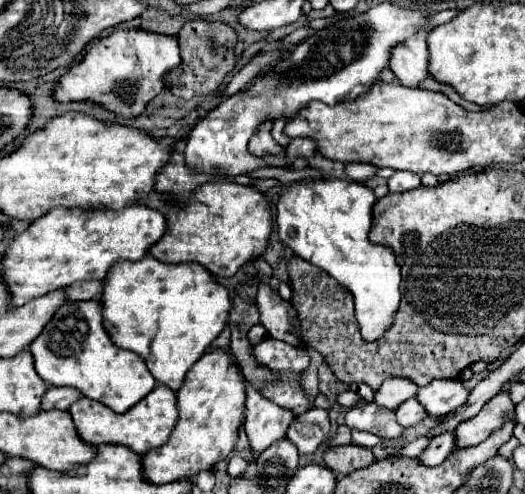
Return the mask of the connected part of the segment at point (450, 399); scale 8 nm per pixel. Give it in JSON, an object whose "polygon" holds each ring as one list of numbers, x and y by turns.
{"polygon":[[434,380,416,392,416,400,424,406,428,416,446,416,466,402,470,392,460,380]]}

